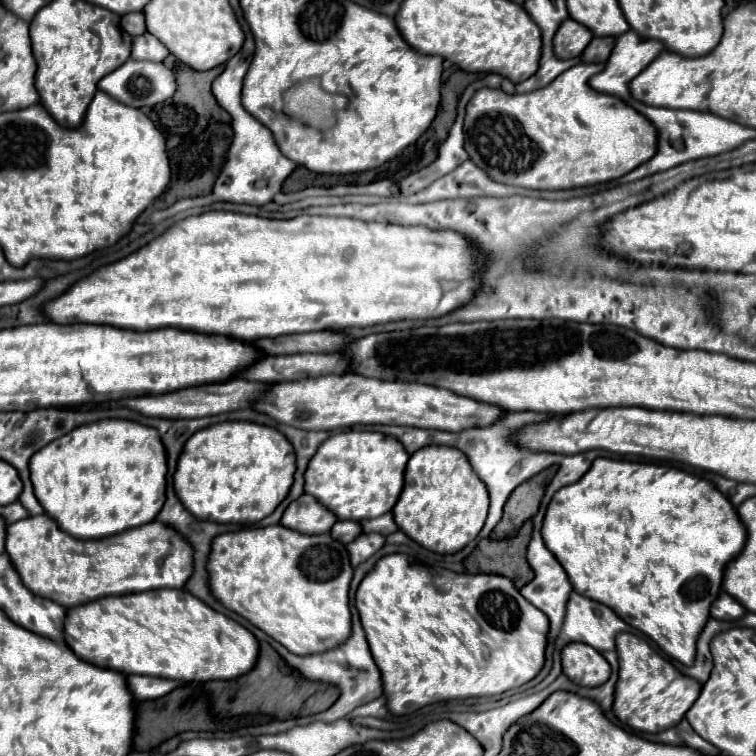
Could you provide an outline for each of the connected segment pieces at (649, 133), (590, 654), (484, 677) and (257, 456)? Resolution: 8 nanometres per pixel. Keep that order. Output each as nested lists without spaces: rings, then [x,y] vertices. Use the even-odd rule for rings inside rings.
[[[579,63],[567,69],[567,73],[561,73],[547,87],[523,95],[509,95],[501,89],[491,87],[479,89],[467,105],[463,125],[469,159],[499,183],[549,191],[605,183],[649,161],[655,155],[657,147],[657,133],[653,125],[635,109],[625,105],[619,97],[597,93],[587,85],[589,77],[601,69],[603,65],[599,63]]]
[[[565,645],[561,663],[563,673],[583,687],[599,687],[611,675],[611,667],[605,657],[597,649],[587,649],[587,645]]]
[[[405,553],[381,557],[363,577],[355,607],[365,629],[373,659],[383,677],[383,693],[393,715],[407,715],[437,701],[491,697],[531,681],[545,663],[549,619],[521,597],[507,577],[469,575],[433,569]]]
[[[225,421],[201,429],[187,441],[173,473],[173,487],[193,517],[215,523],[257,523],[285,499],[293,473],[295,453],[279,431],[247,421]]]

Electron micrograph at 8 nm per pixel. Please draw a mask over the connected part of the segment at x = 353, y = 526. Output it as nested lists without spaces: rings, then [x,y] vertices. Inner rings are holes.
[[[337,521],[331,529],[331,537],[335,537],[335,541],[341,541],[341,543],[349,543],[353,541],[357,535],[361,533],[361,525],[355,523],[355,521]]]

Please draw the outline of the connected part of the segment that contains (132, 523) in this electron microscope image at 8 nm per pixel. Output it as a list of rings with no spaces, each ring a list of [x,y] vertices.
[[[125,419],[81,425],[31,457],[31,483],[45,513],[77,539],[103,539],[155,521],[165,503],[165,449],[159,433]]]

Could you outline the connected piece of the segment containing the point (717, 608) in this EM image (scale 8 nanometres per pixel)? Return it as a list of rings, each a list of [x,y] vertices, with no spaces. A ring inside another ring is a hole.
[[[721,593],[713,605],[711,605],[711,617],[713,619],[721,619],[721,621],[735,621],[739,617],[743,617],[745,607],[739,605],[739,601],[735,601],[731,595]]]

